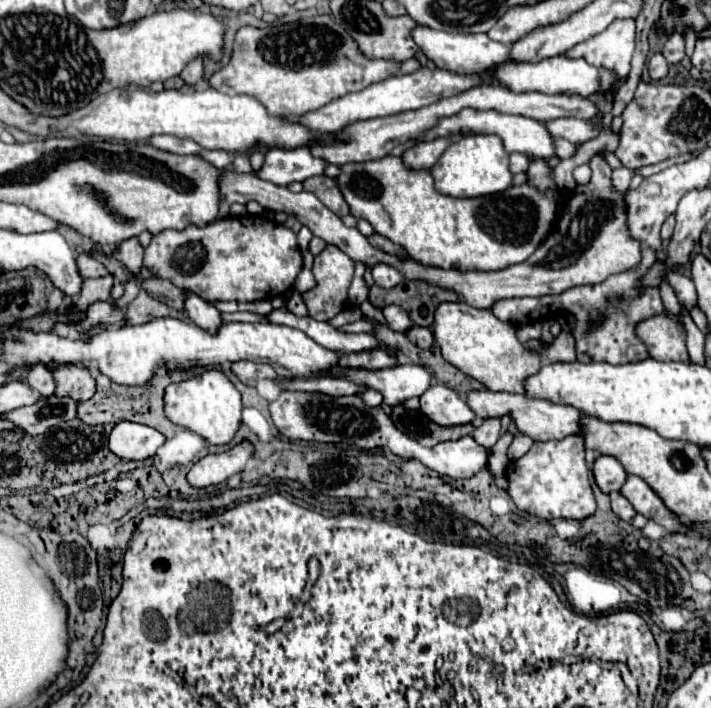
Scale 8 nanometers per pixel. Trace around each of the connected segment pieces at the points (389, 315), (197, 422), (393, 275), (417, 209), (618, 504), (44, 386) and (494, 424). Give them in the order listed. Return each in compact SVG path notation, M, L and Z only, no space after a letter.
M387 305L387 307L383 307L383 315L385 315L387 325L389 325L393 331L405 333L409 327L413 327L407 311L403 311L403 307L399 307L399 305Z
M209 369L181 383L171 383L165 389L165 415L175 425L181 425L201 435L211 445L225 445L235 437L241 425L241 393L235 385L217 369Z
M377 263L375 267L371 267L371 273L373 273L375 285L379 285L383 289L391 289L403 281L403 275L399 275L399 271L395 271L395 267L387 267L387 263Z
M387 155L383 159L377 159L377 161L365 161L365 163L347 163L341 167L341 175L337 177L337 183L339 183L339 189L343 193L343 197L347 199L349 207L351 207L351 215L355 215L357 219L367 219L375 231L387 239L391 239L393 243L401 245L407 249L407 253L417 261L417 263L423 263L423 265L429 265L429 267L441 267L441 269L459 269L459 271L499 271L499 269L505 269L509 265L515 265L515 263L523 263L527 261L541 245L543 241L547 239L553 223L557 221L557 203L561 199L561 193L557 189L547 189L547 191L539 191L537 187L525 183L525 185L517 185L517 187L509 187L507 191L503 193L495 193L495 195L487 195L487 197L475 197L475 199L455 199L455 197L447 197L443 193L439 193L433 185L433 175L429 171L413 171L413 169L407 169L401 161L401 157L393 157L393 155Z
M615 493L613 497L611 497L611 507L613 507L613 513L617 515L617 517L621 517L623 521L631 521L633 517L635 517L635 509L633 509L633 505L621 495L621 493Z
M37 363L29 369L29 375L27 375L27 383L33 391L41 393L43 397L51 397L53 391L55 391L55 381L51 377L51 373L45 369L43 363Z
M483 419L483 423L477 425L475 431L473 431L473 439L475 439L479 445L483 445L485 449L491 449L491 447L497 443L499 435L501 435L499 419Z

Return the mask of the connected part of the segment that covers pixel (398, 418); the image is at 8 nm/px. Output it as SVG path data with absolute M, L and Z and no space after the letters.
M397 405L391 413L391 419L399 427L399 431L407 433L415 441L419 441L425 447L433 447L441 441L455 441L463 435L469 435L473 431L473 425L455 425L455 427L443 427L433 421L429 421L421 411L409 411L401 405Z

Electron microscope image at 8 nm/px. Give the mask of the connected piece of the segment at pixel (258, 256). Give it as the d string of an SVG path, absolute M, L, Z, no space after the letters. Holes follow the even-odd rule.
M253 215L217 219L205 227L189 225L183 231L167 229L151 239L143 255L143 267L205 301L259 301L287 293L303 267L303 259L297 235L291 229ZM201 247L205 251L203 265Z

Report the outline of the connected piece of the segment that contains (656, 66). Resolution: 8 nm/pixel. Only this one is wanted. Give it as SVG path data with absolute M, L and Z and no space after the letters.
M655 53L655 55L649 59L647 65L649 65L649 77L651 77L653 81L667 77L669 67L667 67L667 61L665 61L665 57L663 57L661 53Z

